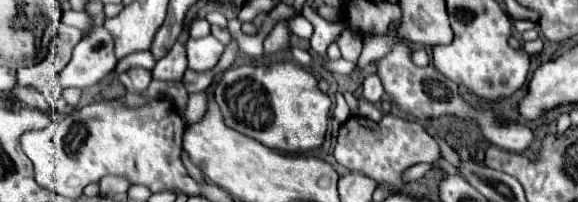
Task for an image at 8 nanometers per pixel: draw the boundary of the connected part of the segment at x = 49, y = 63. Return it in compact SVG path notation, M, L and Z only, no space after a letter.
M77 28L70 29L74 34L71 39L71 48L51 49L49 55L41 63L37 63L33 67L19 67L17 69L17 87L33 87L39 93L49 95L49 83L57 83L57 75L69 63L73 48L82 39L82 31Z

